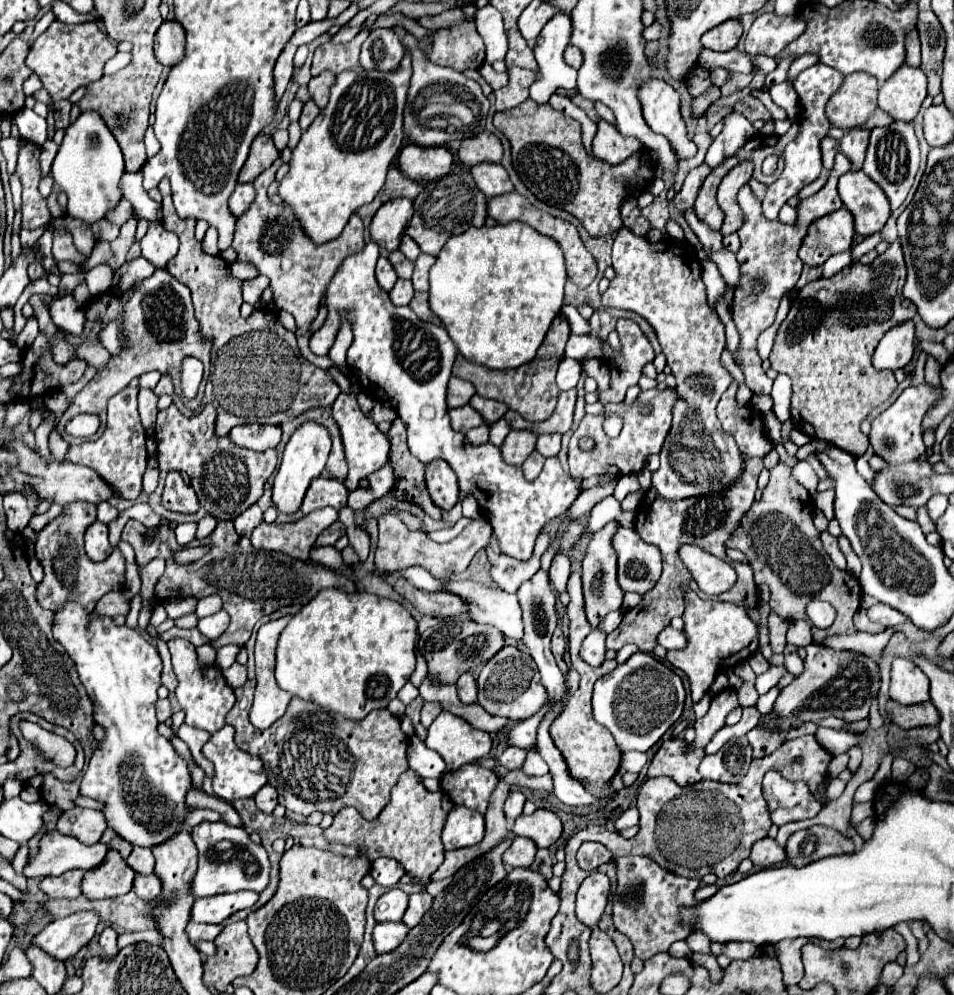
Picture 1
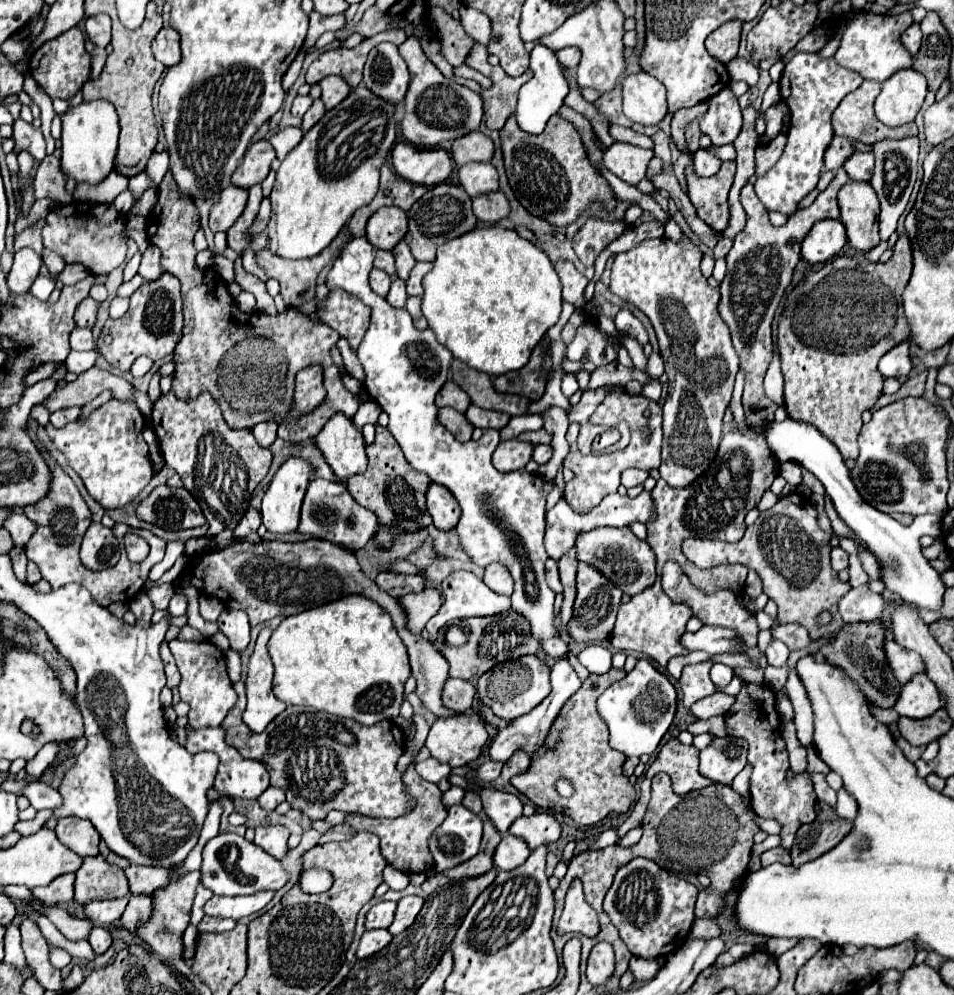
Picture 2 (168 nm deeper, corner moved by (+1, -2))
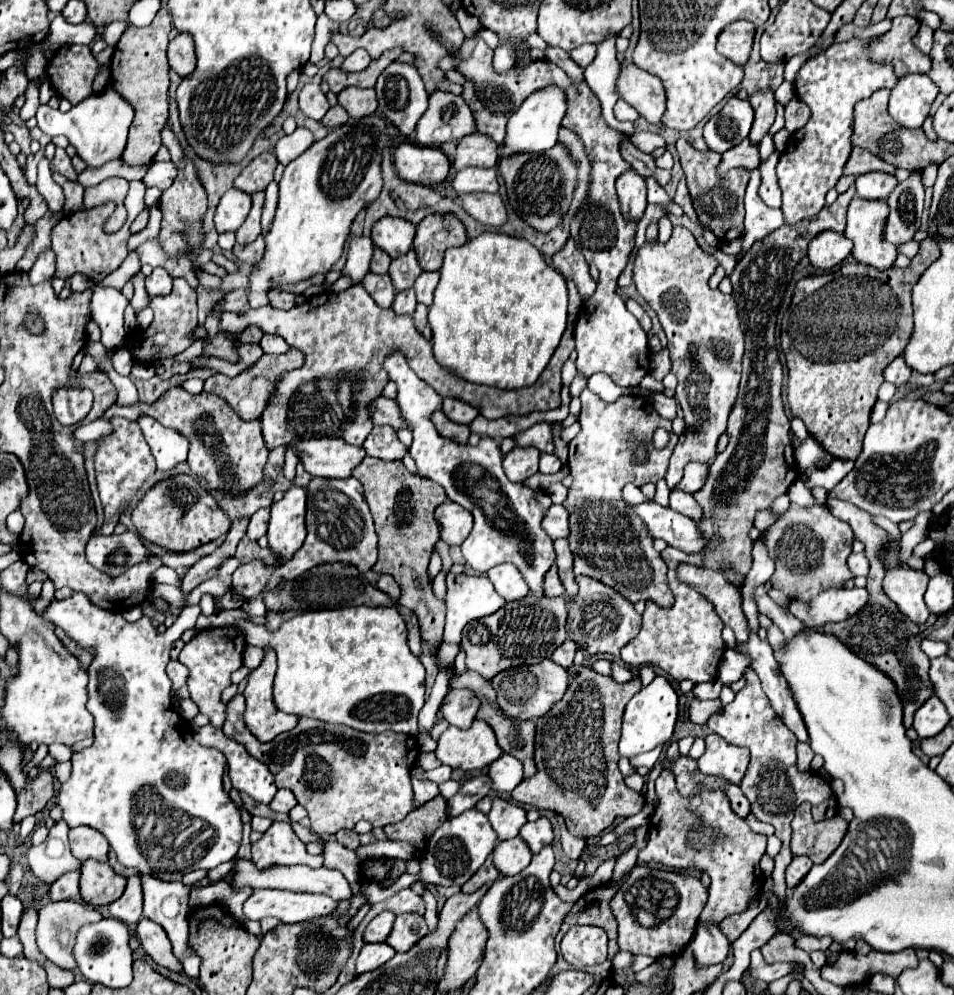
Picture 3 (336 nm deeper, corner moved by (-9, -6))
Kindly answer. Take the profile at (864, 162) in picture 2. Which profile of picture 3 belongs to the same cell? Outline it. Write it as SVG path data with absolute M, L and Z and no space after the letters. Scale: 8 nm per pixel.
M866 173L856 179L858 197L868 201L874 201L874 199L886 201L890 197L890 191L894 191L896 185L898 185L896 177L886 173Z

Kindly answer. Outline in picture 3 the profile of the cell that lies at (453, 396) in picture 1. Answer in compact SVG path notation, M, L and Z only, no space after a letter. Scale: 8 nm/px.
M444 399L442 403L442 411L444 415L454 421L454 423L462 423L462 425L470 425L472 419L478 415L478 409L472 407L472 405L466 405L464 401L458 401L458 399Z

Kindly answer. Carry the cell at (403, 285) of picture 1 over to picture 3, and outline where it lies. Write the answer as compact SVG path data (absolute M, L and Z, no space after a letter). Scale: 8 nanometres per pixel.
M406 289L406 291L396 295L392 309L394 309L396 315L412 315L416 305L418 305L418 301L416 301L416 295L414 295L414 289Z

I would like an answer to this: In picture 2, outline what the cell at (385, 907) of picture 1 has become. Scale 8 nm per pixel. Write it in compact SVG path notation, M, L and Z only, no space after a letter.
M380 901L370 907L366 915L366 929L380 929L390 927L396 913L396 901Z

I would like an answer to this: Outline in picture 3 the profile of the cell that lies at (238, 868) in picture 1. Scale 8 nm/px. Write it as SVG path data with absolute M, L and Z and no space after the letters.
M238 859L236 861L236 873L234 873L234 883L232 889L242 889L250 885L252 889L288 889L288 891L304 891L304 893L324 893L332 897L334 901L340 899L352 899L352 889L344 875L340 871L332 871L326 867L320 869L310 869L310 867L270 867L264 871L258 871L252 861Z

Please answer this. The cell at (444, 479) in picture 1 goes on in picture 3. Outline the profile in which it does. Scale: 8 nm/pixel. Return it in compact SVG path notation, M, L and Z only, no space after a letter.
M446 501L436 509L436 523L440 527L440 539L448 545L460 545L470 535L474 519L472 513L458 507L458 503Z

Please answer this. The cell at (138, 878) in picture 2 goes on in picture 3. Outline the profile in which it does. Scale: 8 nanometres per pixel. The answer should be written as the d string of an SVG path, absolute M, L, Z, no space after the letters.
M142 875L142 889L144 889L144 917L162 925L162 929L166 931L166 935L172 941L174 947L174 955L180 957L182 965L184 965L184 973L192 979L198 979L198 957L186 953L186 943L188 943L188 915L190 915L190 907L188 907L188 899L190 899L190 889L184 883L166 883L160 879L154 879L150 875Z

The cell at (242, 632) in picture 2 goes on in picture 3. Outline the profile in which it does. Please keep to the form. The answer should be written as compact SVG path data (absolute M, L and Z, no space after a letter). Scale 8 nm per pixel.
M360 605L306 611L282 623L276 631L248 621L236 621L236 627L242 627L248 645L276 651L278 671L274 703L280 711L326 723L340 723L368 733L400 731L414 735L418 731L418 713L424 705L424 667L408 649L406 625L394 607Z

